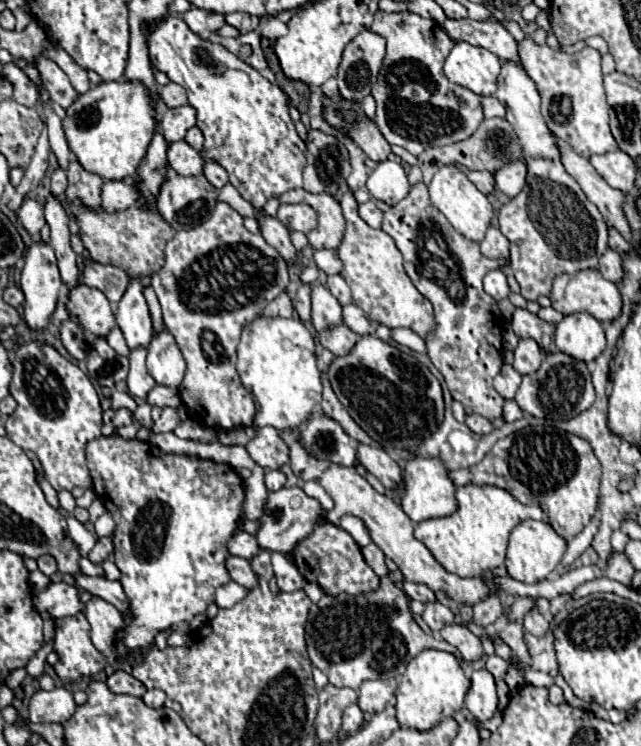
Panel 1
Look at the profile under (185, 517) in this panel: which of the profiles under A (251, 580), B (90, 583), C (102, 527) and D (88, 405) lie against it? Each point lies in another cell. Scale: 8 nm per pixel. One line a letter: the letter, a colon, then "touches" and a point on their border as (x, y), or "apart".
A: touches (228, 569)
B: touches (128, 599)
C: touches (113, 521)
D: touches (85, 459)

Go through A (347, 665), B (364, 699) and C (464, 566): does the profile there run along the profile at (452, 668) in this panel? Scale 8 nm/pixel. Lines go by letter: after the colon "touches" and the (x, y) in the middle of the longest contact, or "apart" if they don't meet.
A: touches (435, 649)
B: touches (395, 690)
C: apart

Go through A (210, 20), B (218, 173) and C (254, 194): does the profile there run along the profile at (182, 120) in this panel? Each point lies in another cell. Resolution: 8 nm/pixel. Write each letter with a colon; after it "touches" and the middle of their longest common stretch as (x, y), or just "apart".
A: apart
B: apart
C: touches (195, 113)

